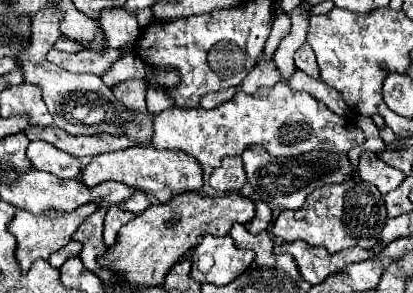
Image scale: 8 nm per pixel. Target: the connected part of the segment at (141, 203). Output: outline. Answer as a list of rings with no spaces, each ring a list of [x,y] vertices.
[[[134,190],[134,194],[128,200],[124,200],[122,204],[118,204],[120,210],[128,210],[128,212],[134,212],[134,214],[142,214],[148,206],[150,206],[150,200],[140,190]]]

